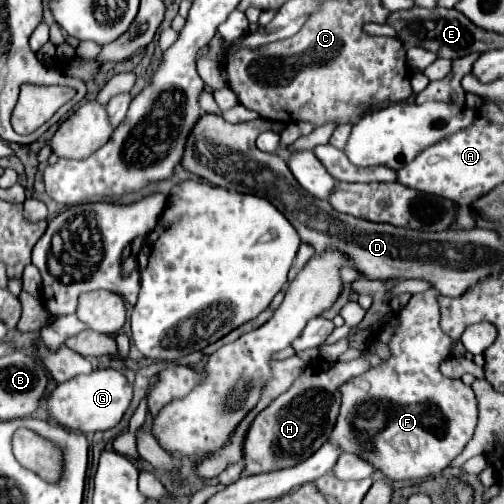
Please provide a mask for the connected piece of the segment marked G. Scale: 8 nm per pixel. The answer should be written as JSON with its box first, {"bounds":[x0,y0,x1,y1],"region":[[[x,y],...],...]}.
{"bounds":[48,368,134,434],"region":[[[102,368],[86,376],[76,376],[72,378],[72,382],[58,384],[58,388],[50,394],[48,410],[50,410],[50,416],[60,426],[88,434],[88,432],[114,428],[122,420],[124,412],[128,410],[132,396],[134,396],[134,388],[122,372],[114,368]]]}

